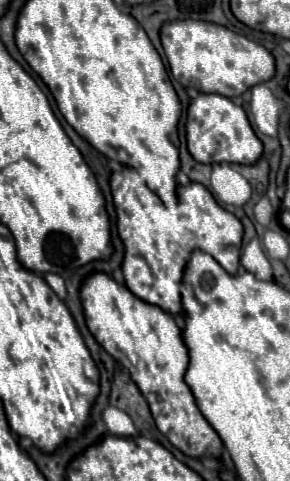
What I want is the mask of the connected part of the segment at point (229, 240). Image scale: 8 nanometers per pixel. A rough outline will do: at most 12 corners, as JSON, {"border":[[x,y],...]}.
{"border":[[112,175],[126,287],[182,315],[194,251],[238,273],[244,227],[200,183],[168,209]]}

